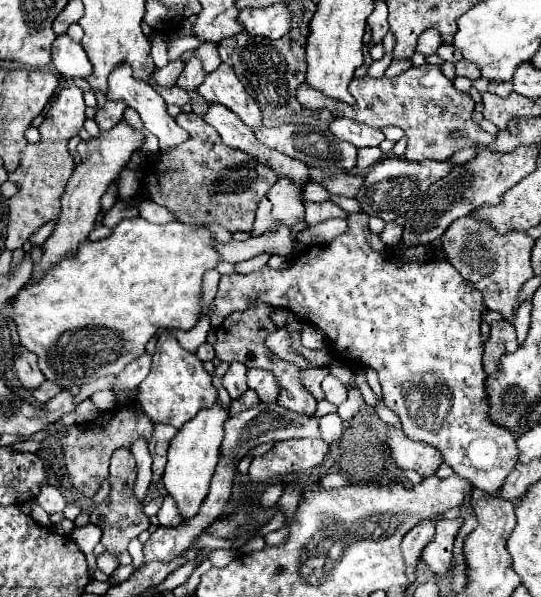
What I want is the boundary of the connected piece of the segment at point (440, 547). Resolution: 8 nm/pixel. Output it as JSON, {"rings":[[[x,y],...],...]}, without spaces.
{"rings":[[[461,517],[449,521],[449,519],[439,519],[437,521],[437,531],[433,541],[423,549],[421,557],[429,565],[429,569],[435,575],[449,575],[451,563],[453,563],[453,541],[455,535],[461,527]]]}

